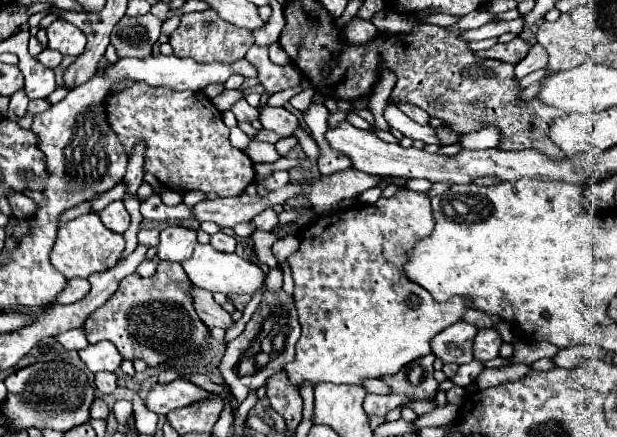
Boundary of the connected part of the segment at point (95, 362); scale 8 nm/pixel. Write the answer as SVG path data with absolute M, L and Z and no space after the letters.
M100 341L96 345L88 345L86 349L80 349L78 355L92 373L116 371L122 361L118 349L110 341Z

